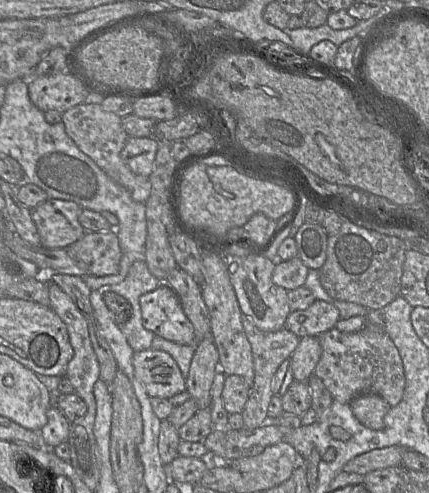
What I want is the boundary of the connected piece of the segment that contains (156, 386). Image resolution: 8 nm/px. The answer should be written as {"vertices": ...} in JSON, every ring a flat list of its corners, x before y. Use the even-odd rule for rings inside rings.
{"vertices":[[150,348,135,352,132,361,135,378,141,382,150,398,169,399,186,390,186,379,175,360,168,353]]}

